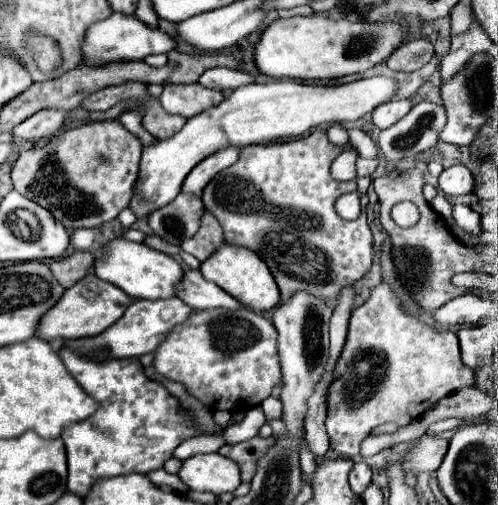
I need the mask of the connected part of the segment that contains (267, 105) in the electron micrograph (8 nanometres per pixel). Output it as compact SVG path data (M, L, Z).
M385 76L363 78L363 80L355 80L355 82L341 84L341 86L311 86L311 84L301 84L301 82L295 82L295 80L293 82L291 80L277 80L277 82L269 82L269 84L241 86L237 90L233 90L231 96L227 96L219 106L209 108L207 112L189 118L187 124L183 126L183 130L177 132L175 136L171 136L167 140L159 140L157 144L153 144L149 148L143 148L139 178L137 178L137 184L135 184L135 190L133 190L133 198L129 202L129 210L137 218L147 218L151 212L167 206L179 194L185 176L203 158L207 158L209 154L219 152L227 144L233 144L233 146L269 144L269 142L279 142L279 140L301 138L309 128L315 128L315 126L321 126L321 124L331 126L331 124L359 120L361 116L365 116L367 112L377 108L379 104L391 100L395 96L395 90L397 90L397 84L391 78L385 78Z

